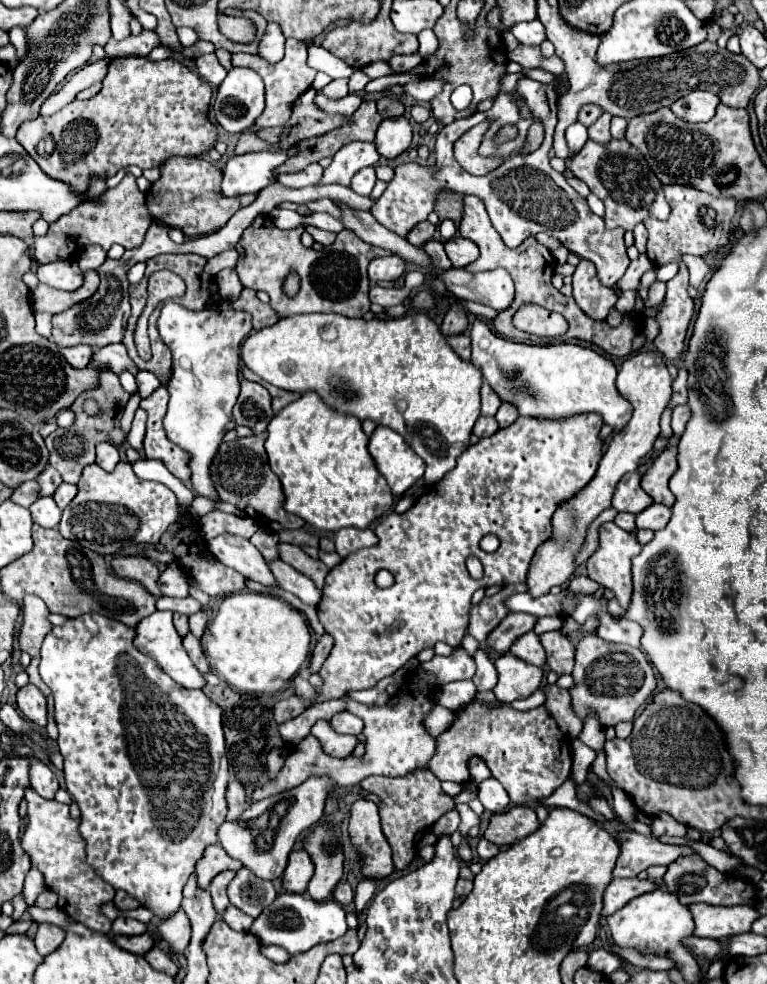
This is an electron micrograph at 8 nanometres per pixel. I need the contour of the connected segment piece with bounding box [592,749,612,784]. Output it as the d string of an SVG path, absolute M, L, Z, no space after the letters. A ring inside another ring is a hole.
M604 749L597 752L596 759L592 764L592 770L599 778L608 782L609 784L612 784L610 776L606 772L606 755Z

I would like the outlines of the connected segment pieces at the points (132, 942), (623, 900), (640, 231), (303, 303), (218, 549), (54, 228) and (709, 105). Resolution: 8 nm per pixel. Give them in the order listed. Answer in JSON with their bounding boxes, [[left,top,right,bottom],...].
[[114,933,154,955],[604,879,656,915],[634,223,646,253],[236,227,390,317],[208,535,278,587],[34,175,152,263],[672,91,720,123]]

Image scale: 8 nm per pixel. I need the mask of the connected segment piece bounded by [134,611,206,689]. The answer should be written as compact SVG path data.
M156 611L156 613L148 615L146 619L142 619L136 627L134 645L144 655L152 657L178 685L182 685L186 689L204 689L206 687L204 675L194 667L194 663L190 661L188 653L182 647L182 637L176 633L176 629L172 625L172 613L170 611Z

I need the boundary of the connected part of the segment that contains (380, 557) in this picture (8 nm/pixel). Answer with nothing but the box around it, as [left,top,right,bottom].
[304,413,602,707]

